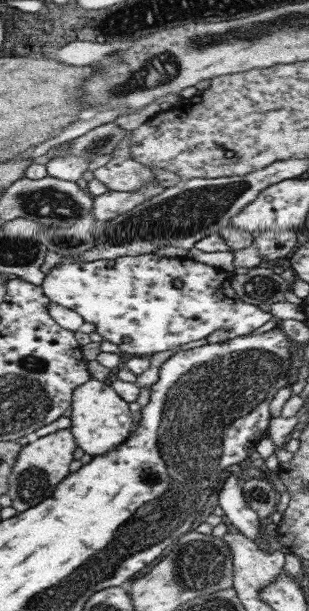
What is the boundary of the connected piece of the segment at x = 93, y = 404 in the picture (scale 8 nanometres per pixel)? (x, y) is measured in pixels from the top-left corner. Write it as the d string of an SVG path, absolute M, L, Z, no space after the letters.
M97 379L75 387L71 394L71 417L69 431L76 447L88 453L91 457L104 454L125 441L129 430L135 423L134 415L130 415L128 404L117 395L110 386Z

